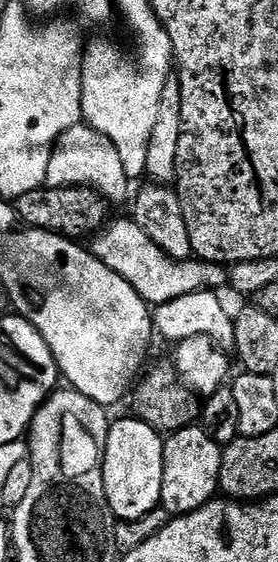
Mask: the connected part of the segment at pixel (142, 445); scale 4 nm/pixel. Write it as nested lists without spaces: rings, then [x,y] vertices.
[[[126,415],[120,421],[112,420],[103,443],[103,478],[105,495],[112,518],[119,521],[141,519],[149,511],[160,508],[161,479],[165,467],[164,438],[149,423],[134,415]]]

